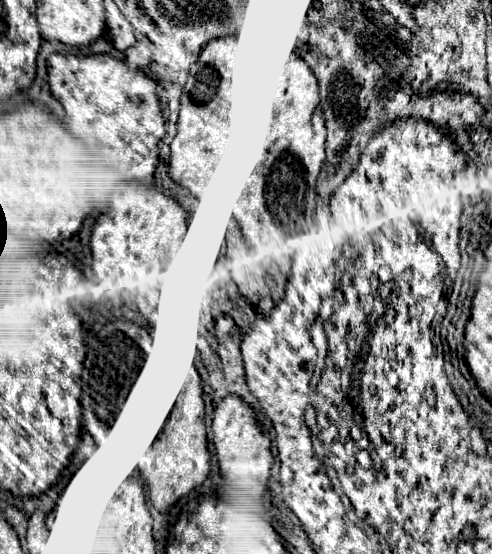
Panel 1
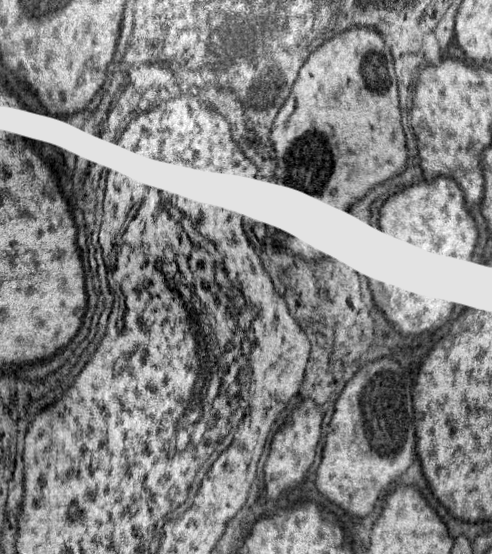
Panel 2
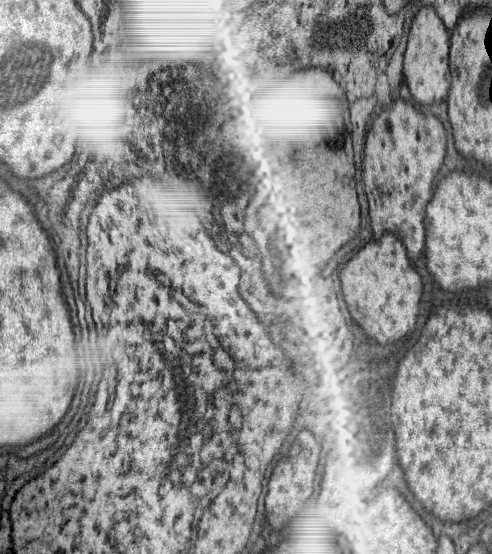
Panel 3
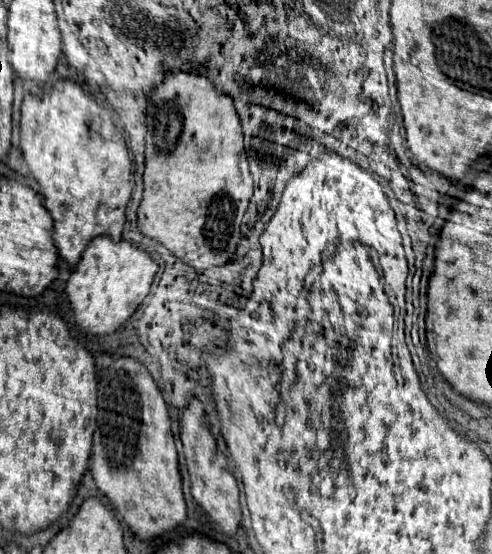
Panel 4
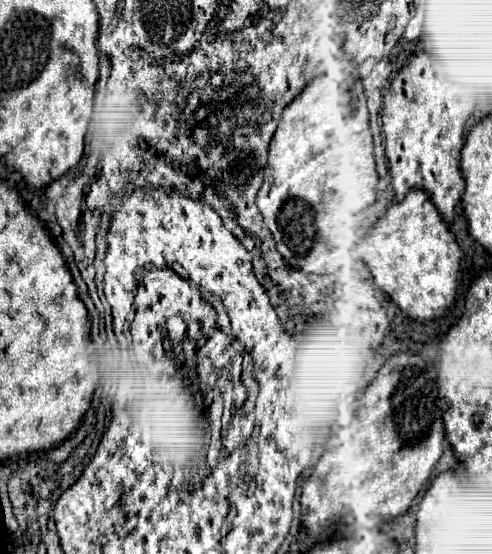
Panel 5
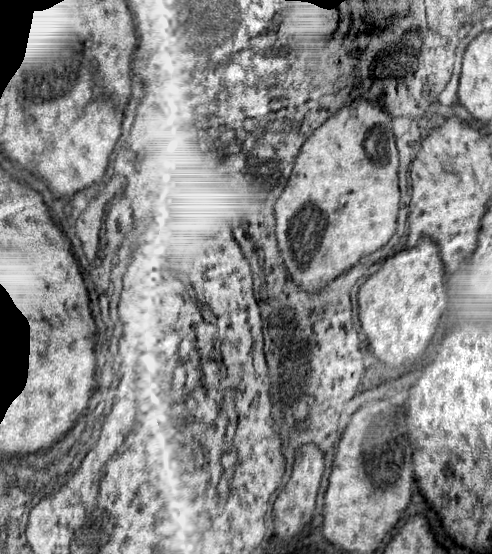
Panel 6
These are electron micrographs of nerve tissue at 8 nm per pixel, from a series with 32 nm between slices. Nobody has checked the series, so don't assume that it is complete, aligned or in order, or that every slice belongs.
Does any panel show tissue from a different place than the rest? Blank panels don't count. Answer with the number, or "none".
none

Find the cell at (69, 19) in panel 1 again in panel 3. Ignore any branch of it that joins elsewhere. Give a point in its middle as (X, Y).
(426, 67)

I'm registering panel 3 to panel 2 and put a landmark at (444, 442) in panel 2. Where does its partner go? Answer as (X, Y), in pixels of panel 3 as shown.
(422, 445)

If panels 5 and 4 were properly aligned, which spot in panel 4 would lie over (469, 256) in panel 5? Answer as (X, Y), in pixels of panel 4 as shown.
(58, 293)

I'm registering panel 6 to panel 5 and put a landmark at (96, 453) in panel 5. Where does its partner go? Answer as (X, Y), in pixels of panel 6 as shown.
(79, 470)

